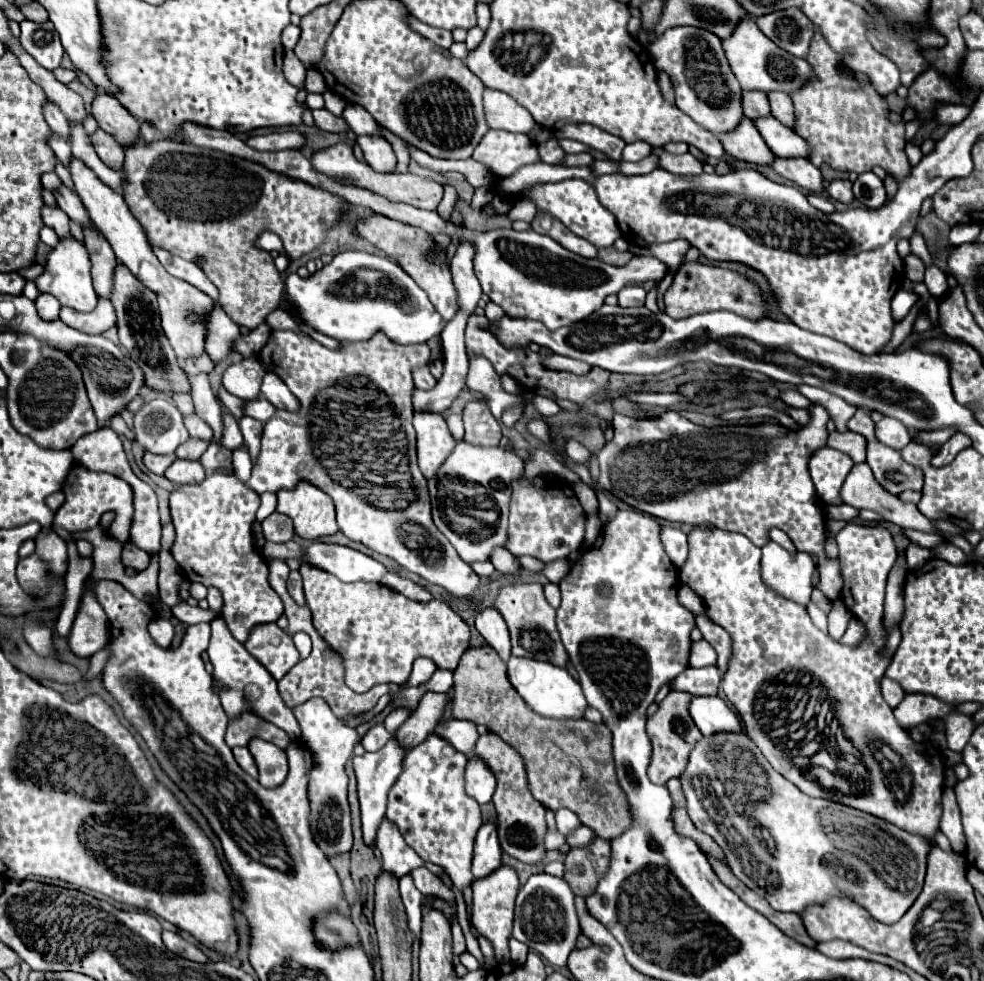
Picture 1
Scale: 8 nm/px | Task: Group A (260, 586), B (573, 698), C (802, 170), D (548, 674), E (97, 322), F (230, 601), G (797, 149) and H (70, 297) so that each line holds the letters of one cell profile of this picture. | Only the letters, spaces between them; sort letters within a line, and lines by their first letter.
A F
B D
C
E
G
H

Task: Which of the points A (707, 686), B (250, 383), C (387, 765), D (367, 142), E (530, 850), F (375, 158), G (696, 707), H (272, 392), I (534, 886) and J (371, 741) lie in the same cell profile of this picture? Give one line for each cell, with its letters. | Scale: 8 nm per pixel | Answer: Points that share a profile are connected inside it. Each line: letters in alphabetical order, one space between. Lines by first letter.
A
B
C
D F
E
G
H
I
J

